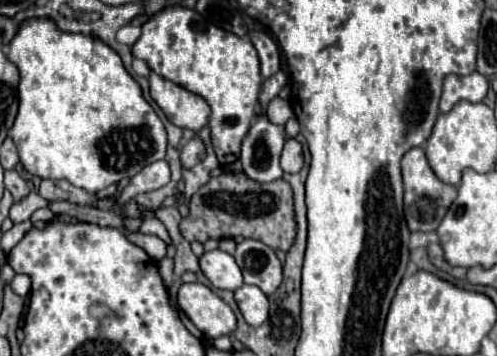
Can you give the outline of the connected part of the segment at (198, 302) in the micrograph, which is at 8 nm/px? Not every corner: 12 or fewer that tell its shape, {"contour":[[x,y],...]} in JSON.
{"contour":[[199,282],[177,302],[207,340],[237,328],[235,312]]}

